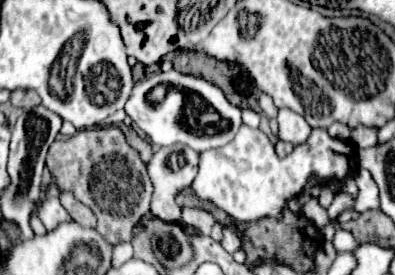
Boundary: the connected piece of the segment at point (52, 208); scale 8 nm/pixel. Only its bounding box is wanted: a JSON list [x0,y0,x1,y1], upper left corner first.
[38,167,72,231]

